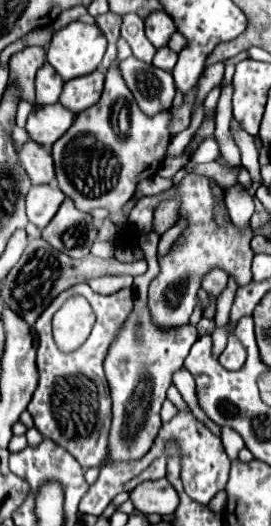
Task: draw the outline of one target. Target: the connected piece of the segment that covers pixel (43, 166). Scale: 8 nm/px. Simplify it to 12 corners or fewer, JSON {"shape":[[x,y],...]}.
{"shape":[[29,140],[19,160],[33,184],[55,180],[53,158]]}

